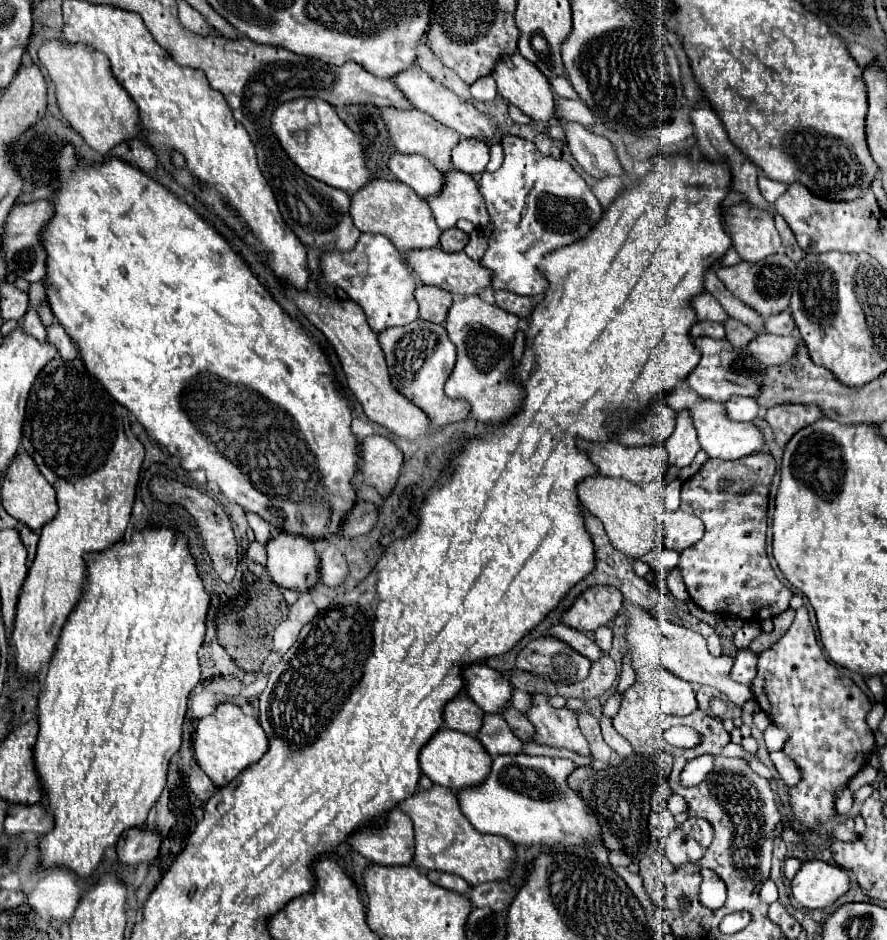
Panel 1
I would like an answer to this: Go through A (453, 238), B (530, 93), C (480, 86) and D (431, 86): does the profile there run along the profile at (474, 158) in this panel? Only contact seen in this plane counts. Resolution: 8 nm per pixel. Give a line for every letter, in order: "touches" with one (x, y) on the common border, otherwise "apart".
A: apart
B: apart
C: apart
D: touches (472, 137)

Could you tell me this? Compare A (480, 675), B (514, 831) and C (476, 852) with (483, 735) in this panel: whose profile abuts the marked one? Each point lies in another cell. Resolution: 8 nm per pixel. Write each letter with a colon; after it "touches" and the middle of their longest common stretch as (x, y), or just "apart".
A: touches (492, 713)
B: touches (507, 753)
C: apart

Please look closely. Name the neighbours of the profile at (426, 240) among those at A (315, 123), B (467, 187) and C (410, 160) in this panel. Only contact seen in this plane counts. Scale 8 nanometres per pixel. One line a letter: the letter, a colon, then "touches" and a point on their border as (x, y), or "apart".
A: touches (361, 186)
B: touches (432, 214)
C: touches (409, 187)

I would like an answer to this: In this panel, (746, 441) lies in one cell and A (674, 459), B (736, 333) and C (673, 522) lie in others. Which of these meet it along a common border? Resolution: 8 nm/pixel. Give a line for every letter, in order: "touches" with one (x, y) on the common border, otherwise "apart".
A: touches (693, 427)
B: apart
C: apart

